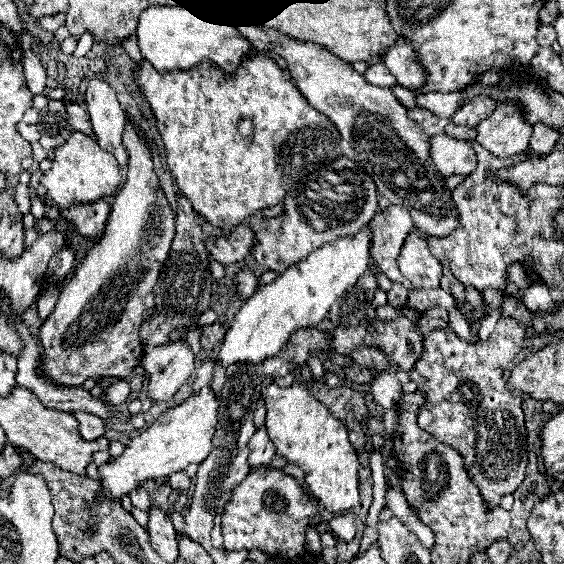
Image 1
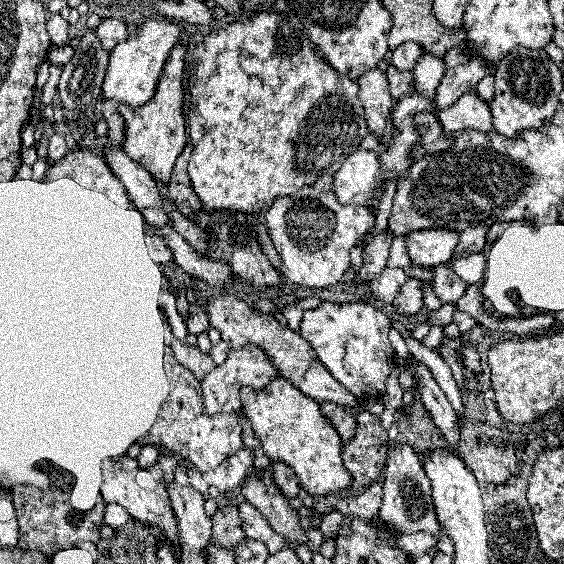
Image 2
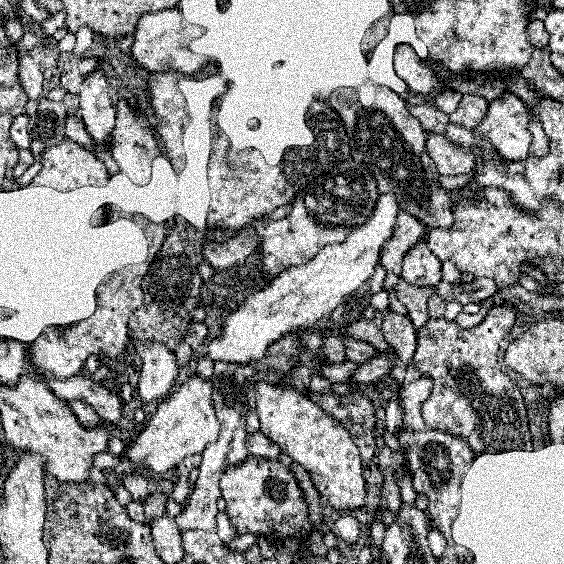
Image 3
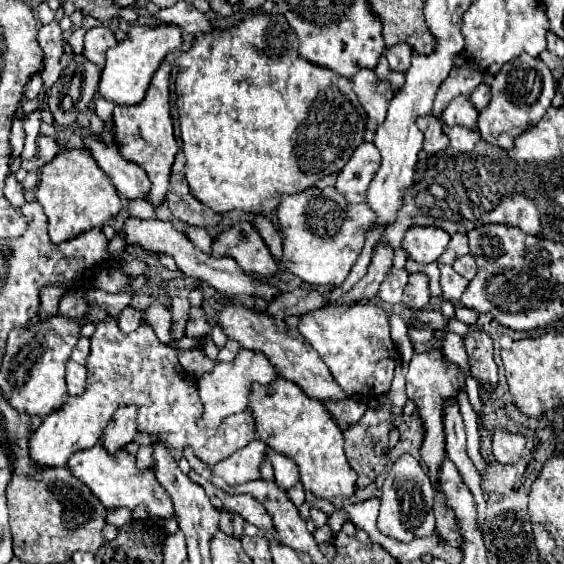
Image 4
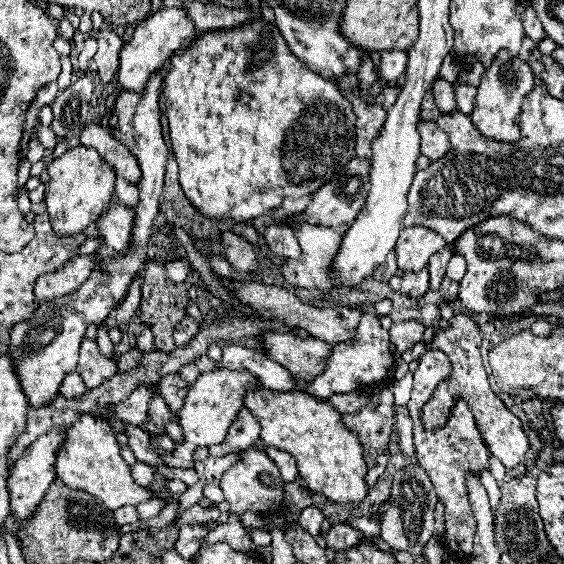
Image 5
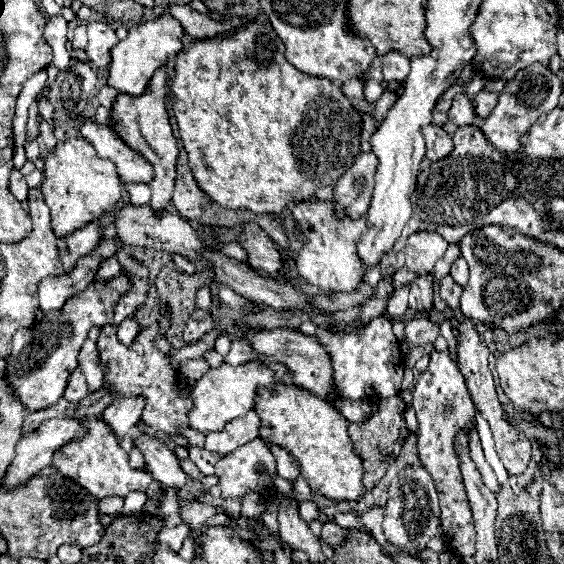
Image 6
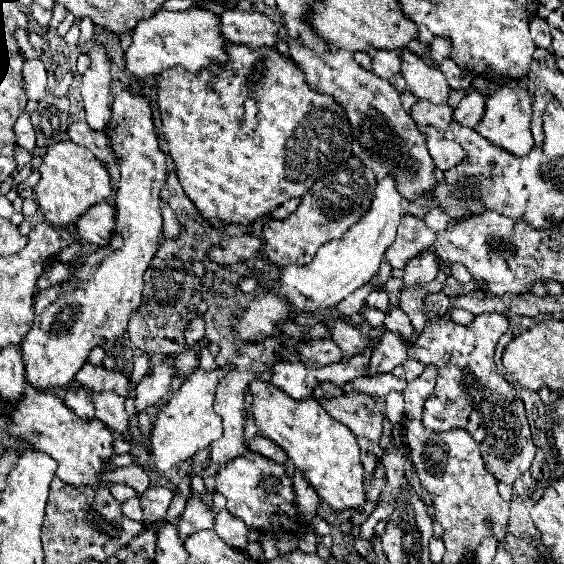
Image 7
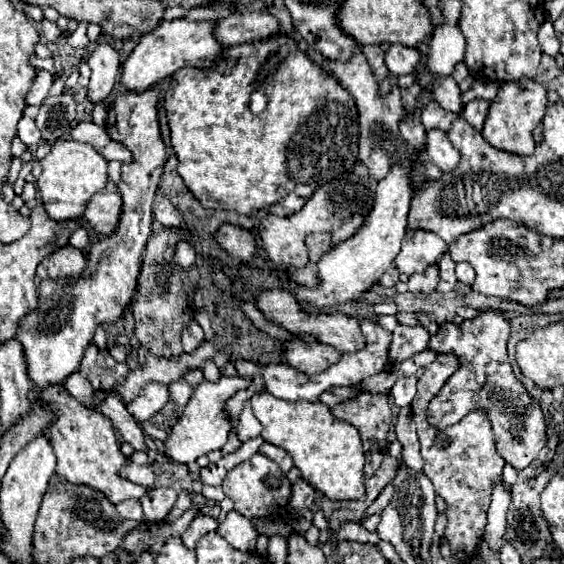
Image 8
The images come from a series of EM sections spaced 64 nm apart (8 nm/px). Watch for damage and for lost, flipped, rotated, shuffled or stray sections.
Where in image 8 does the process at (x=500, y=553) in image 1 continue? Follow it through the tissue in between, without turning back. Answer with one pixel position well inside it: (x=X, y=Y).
(x=509, y=558)

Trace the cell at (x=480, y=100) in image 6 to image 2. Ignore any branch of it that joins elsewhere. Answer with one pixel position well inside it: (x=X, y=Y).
(x=486, y=90)

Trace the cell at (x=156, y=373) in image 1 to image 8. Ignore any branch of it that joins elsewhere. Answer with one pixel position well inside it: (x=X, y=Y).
(x=152, y=399)

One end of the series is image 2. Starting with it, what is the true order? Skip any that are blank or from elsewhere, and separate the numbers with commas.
2, 4, 6, 5, 8, 7, 3, 1

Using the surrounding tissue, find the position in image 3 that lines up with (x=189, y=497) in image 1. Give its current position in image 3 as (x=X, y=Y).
(x=190, y=488)

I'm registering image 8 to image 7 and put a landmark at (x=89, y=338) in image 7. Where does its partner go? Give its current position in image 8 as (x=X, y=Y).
(x=91, y=329)

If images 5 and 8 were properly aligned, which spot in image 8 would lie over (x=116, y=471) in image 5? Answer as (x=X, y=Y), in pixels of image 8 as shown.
(x=118, y=467)

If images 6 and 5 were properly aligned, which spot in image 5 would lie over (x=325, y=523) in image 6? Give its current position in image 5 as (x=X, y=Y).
(x=328, y=525)

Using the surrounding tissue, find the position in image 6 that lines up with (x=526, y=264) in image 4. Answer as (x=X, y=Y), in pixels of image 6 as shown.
(x=517, y=269)

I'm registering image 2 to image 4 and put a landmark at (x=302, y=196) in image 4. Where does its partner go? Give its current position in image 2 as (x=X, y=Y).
(x=292, y=201)

